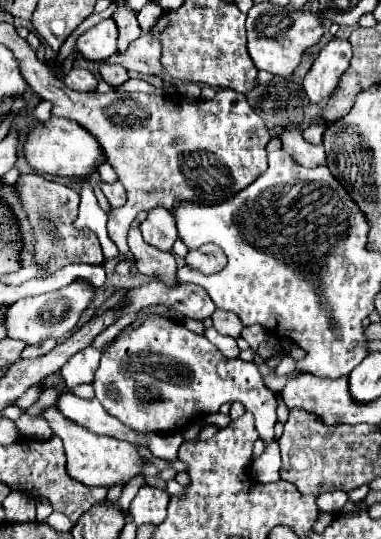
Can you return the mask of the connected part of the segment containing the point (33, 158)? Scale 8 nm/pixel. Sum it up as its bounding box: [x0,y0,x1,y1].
[24,118,104,178]

